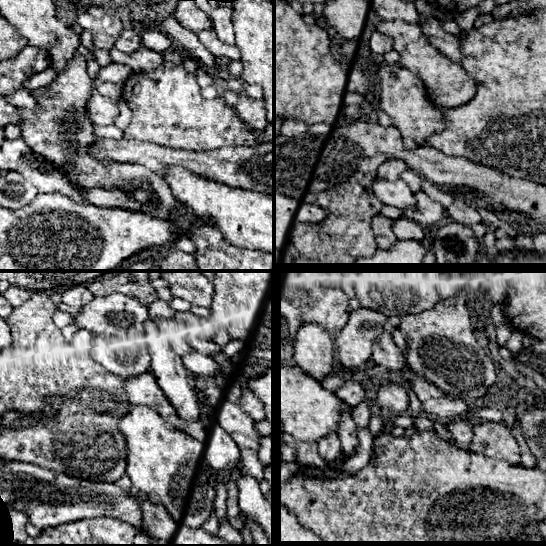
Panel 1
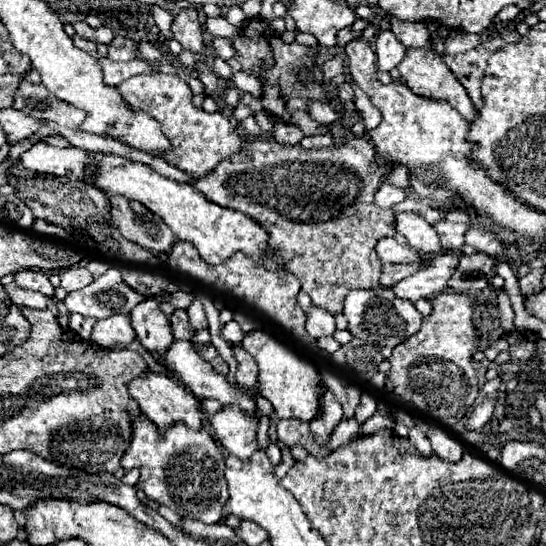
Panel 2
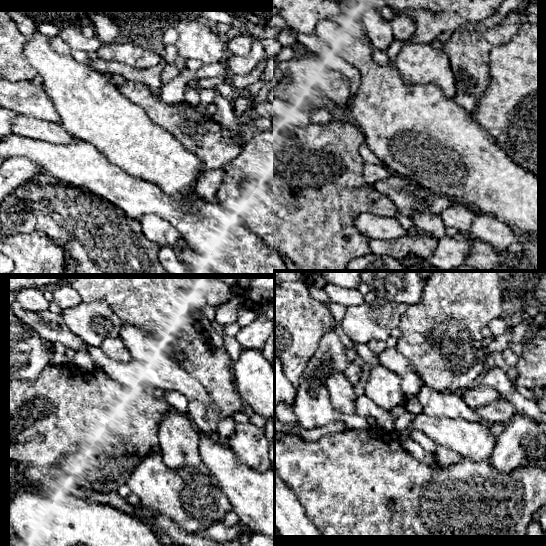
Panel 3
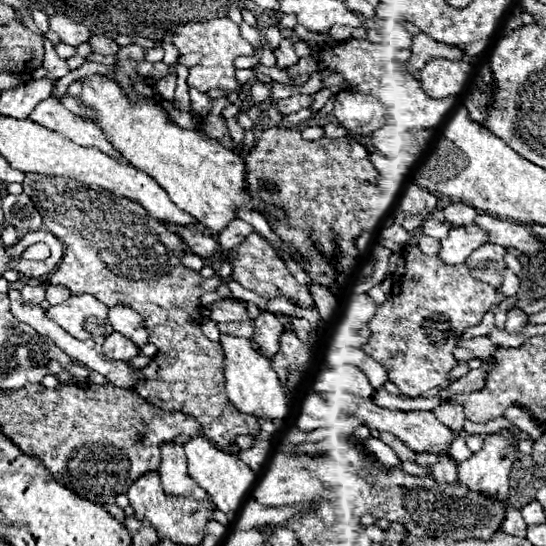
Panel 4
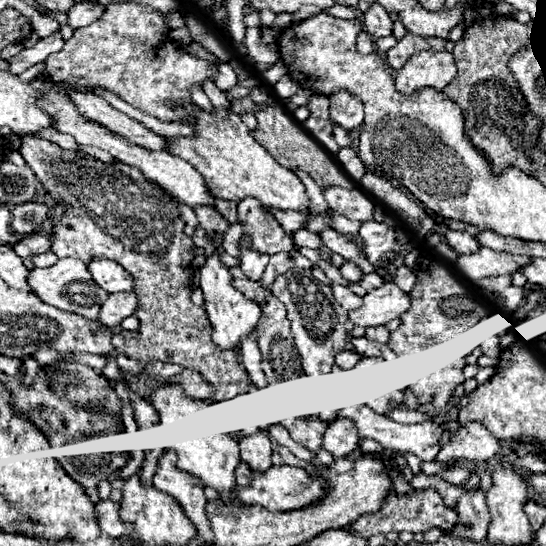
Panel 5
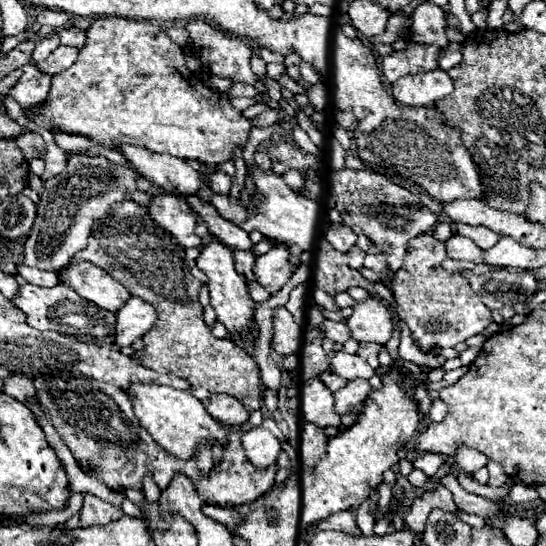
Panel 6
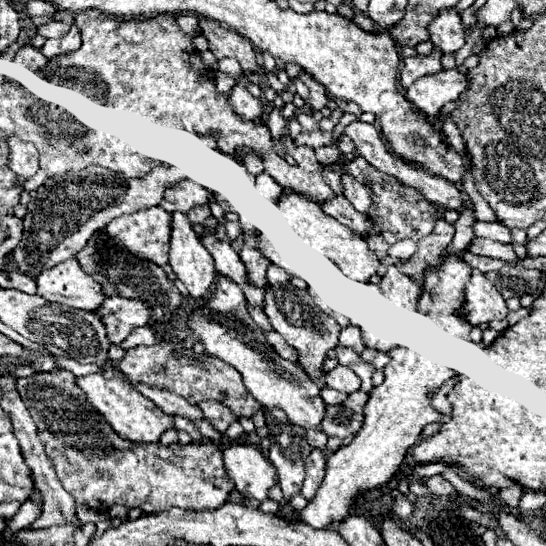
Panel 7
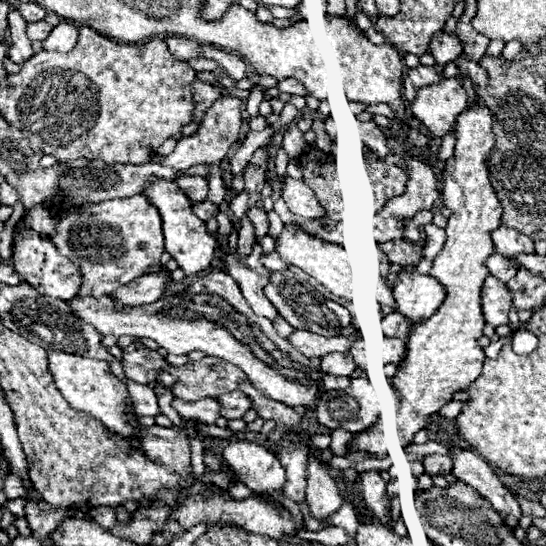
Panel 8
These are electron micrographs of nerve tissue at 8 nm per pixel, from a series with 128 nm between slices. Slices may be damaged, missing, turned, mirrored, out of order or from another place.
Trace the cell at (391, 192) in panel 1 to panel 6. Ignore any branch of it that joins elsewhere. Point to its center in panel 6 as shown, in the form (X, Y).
(459, 249)

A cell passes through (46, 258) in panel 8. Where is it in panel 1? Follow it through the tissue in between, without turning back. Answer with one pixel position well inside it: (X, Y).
(174, 379)

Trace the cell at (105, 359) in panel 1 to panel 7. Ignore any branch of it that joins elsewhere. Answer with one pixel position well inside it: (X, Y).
(121, 316)

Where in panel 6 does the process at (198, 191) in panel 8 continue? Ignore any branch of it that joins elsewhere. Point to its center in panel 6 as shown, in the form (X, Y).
(165, 170)

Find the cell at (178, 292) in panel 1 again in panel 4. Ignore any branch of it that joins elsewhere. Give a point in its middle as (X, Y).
(226, 310)

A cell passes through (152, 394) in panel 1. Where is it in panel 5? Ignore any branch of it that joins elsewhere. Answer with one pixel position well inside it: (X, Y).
(172, 480)

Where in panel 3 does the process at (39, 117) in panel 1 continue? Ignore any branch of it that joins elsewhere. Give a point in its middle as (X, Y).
(160, 232)

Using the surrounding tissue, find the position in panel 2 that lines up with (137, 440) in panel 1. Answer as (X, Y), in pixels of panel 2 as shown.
(130, 425)

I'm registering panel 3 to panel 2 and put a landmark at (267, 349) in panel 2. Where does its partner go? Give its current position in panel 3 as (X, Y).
(267, 377)

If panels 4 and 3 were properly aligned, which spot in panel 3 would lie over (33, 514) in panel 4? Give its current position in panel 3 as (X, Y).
(32, 512)

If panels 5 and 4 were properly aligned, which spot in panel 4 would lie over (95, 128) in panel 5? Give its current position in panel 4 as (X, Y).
(99, 162)

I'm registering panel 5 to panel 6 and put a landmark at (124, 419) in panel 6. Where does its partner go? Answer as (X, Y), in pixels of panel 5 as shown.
(114, 403)

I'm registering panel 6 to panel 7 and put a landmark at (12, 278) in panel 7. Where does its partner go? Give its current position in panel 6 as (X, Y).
(22, 267)

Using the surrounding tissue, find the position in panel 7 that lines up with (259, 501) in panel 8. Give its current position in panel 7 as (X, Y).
(257, 513)

